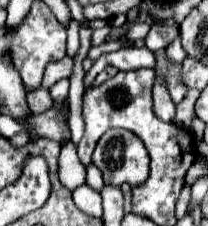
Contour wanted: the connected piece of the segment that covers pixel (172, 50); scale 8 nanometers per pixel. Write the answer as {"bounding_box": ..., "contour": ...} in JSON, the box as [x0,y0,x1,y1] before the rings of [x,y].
{"bounding_box":[166,38,186,62],"contour":[[[176,38],[176,40],[166,48],[166,58],[168,58],[170,62],[182,62],[182,60],[186,58],[186,52],[182,50],[178,38]]]}

